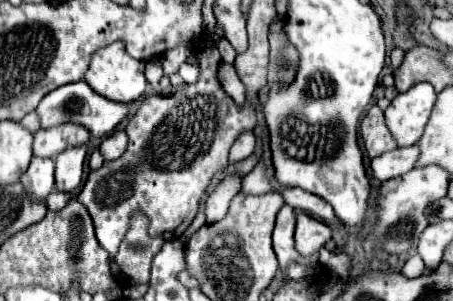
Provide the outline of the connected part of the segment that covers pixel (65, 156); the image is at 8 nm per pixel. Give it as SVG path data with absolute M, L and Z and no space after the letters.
M76 145L56 155L56 187L60 191L74 191L82 181L82 165L88 145Z

